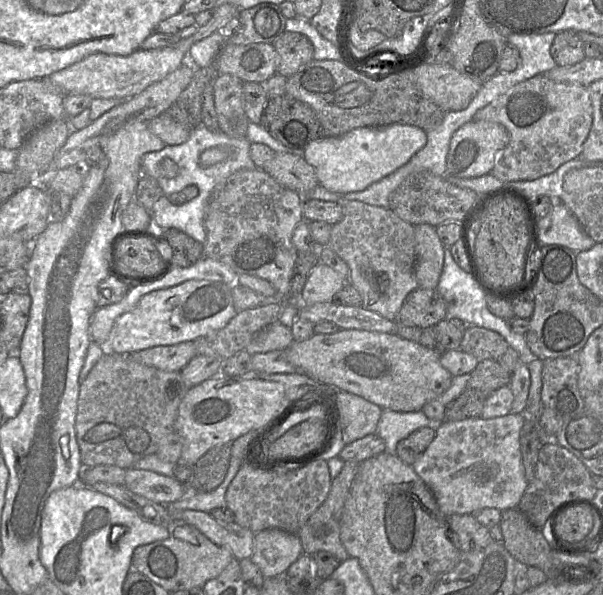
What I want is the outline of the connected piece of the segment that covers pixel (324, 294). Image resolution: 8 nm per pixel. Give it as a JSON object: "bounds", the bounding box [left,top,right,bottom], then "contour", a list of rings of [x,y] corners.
{"bounds":[300,261,346,306],"contour":[[[318,261],[311,269],[300,297],[303,306],[329,302],[346,284],[346,279],[331,267]]]}

